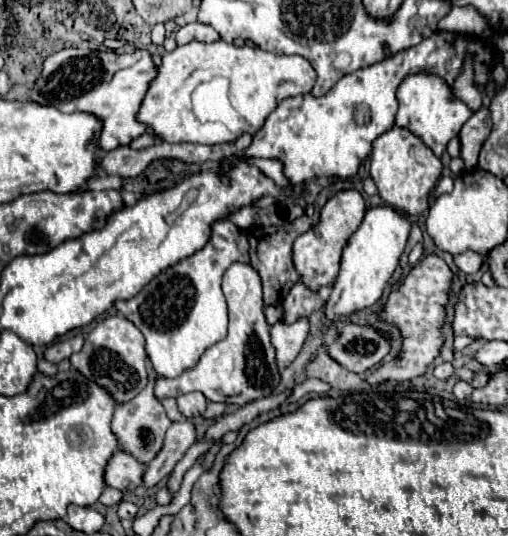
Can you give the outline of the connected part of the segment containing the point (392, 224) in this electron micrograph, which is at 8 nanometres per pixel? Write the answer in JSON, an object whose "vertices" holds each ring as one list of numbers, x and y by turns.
{"vertices":[[377,206,367,210,361,226,349,238,343,250,341,270,331,288,331,296,325,304,325,318,329,318,327,330,337,330,339,326,343,326,339,318,349,318,353,312,373,306,383,296,383,290,399,264,399,256,405,250,409,228,411,228,409,220,403,218,391,206]]}

